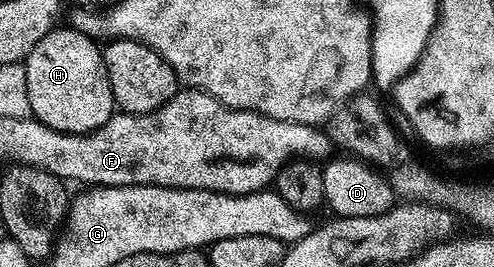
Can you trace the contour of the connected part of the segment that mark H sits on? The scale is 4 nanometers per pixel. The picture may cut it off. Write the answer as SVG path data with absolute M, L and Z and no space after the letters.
M74 28L50 30L29 52L25 60L28 80L28 96L34 121L44 122L50 130L62 134L92 134L116 113L115 97L109 84L107 69L103 63L100 43Z

